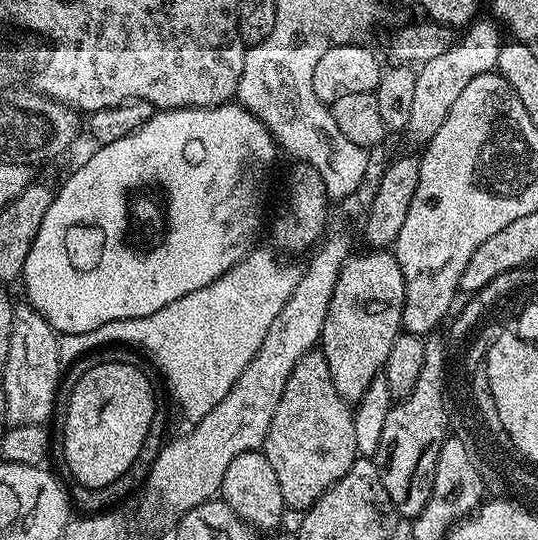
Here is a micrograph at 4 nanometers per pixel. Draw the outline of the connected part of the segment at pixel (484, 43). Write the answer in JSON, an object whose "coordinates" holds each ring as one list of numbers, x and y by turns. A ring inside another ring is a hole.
{"coordinates":[[493,18,481,19,471,22,455,38,448,53,443,53,441,57,435,57,434,60,423,63,417,68,416,89,412,92,412,110,408,113,405,134,410,135,419,145,428,143,436,135,436,129,444,125,448,113,452,110,452,104,459,99,460,93,464,93,465,87,475,77,497,68,504,35]]}

